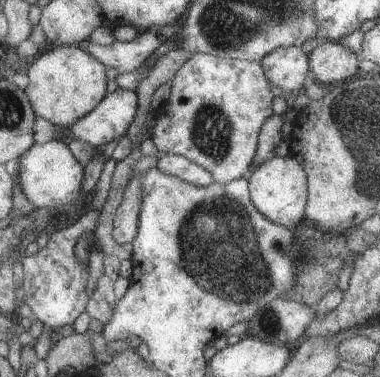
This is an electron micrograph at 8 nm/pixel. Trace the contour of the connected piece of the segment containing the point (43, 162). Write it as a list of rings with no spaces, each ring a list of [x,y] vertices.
[[[62,138],[44,143],[33,142],[18,158],[16,166],[18,185],[34,208],[47,207],[65,214],[73,208],[80,209],[89,200],[89,197],[83,199],[80,196],[83,173],[83,167],[73,158],[69,147],[62,141]]]

